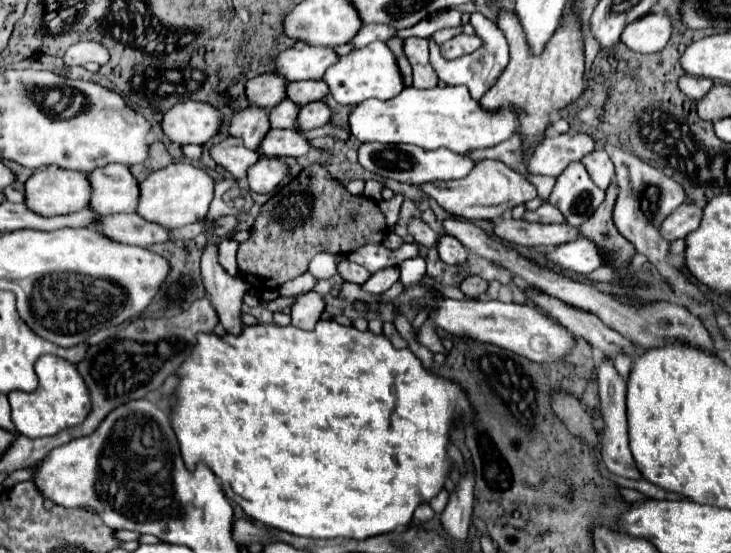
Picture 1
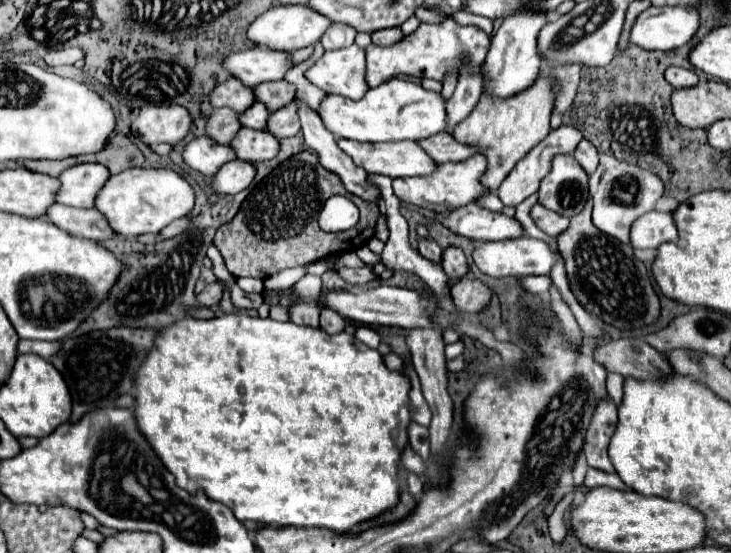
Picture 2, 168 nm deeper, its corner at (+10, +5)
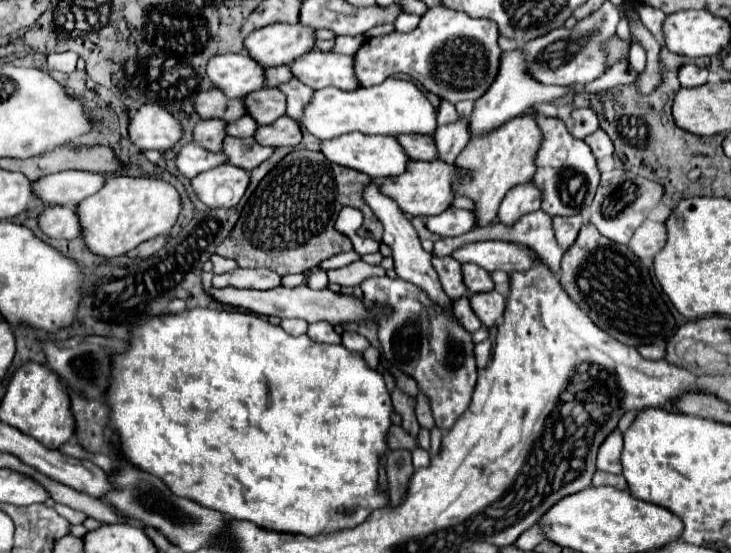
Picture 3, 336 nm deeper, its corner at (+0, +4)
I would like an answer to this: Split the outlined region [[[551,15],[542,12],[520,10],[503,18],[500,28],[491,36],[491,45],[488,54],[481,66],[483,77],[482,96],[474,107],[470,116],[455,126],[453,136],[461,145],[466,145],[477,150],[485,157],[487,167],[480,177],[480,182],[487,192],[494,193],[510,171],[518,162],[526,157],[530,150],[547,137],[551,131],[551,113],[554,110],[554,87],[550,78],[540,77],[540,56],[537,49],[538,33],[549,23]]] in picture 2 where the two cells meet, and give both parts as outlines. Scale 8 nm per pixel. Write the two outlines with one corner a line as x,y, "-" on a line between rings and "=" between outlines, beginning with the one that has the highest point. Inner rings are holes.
520,10
503,18
500,28
491,36
488,54
481,66
483,77
482,94
496,98
507,99
518,95
535,83
540,72
540,56
537,49
538,33
549,23
551,15
542,12
=
539,76
529,89
507,99
496,99
482,94
470,116
455,126
454,139
461,145
474,148
486,159
487,167
480,177
480,182
487,192
494,193
498,190
518,162
550,133
554,87
553,80

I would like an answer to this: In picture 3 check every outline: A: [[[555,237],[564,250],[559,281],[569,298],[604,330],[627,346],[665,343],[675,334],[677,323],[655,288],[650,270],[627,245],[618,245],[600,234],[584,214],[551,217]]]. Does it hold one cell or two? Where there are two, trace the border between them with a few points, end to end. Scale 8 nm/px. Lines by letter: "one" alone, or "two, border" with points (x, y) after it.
A: two, border (586, 221), (576, 236), (565, 251)

